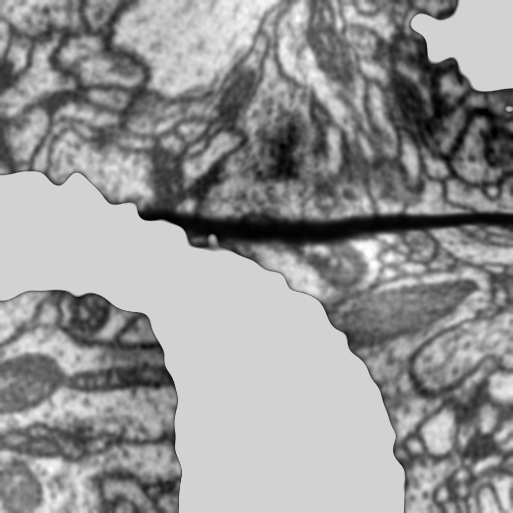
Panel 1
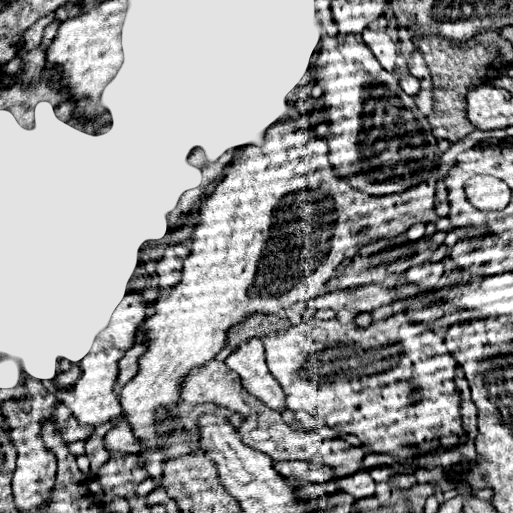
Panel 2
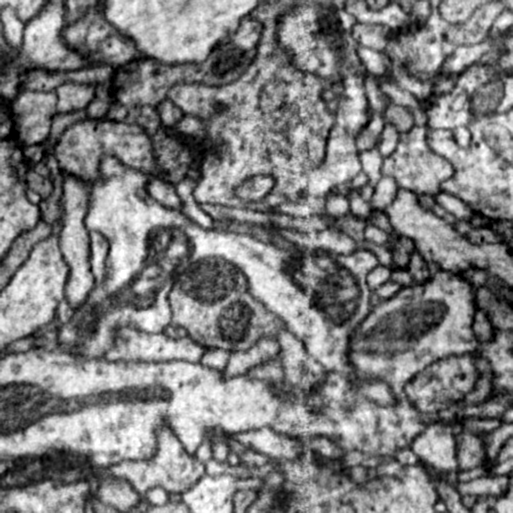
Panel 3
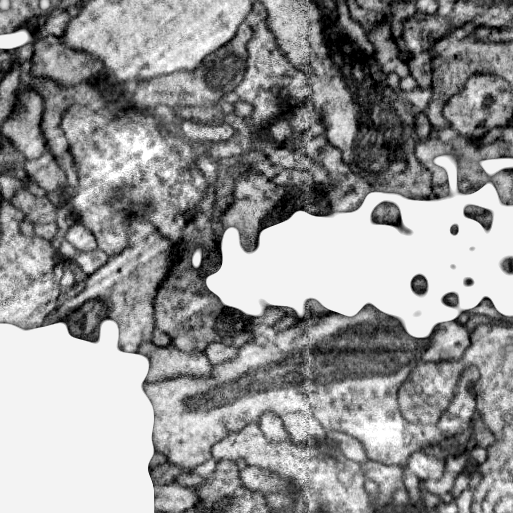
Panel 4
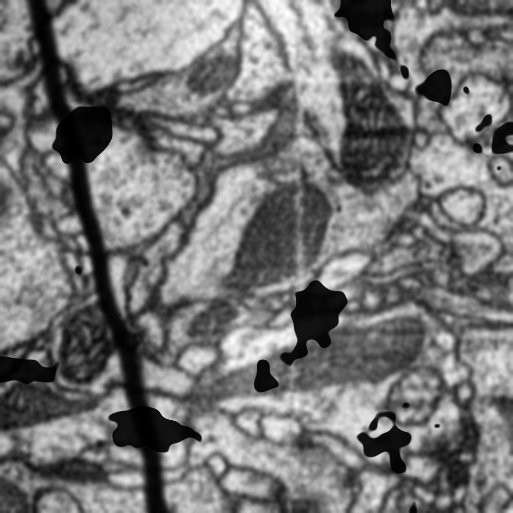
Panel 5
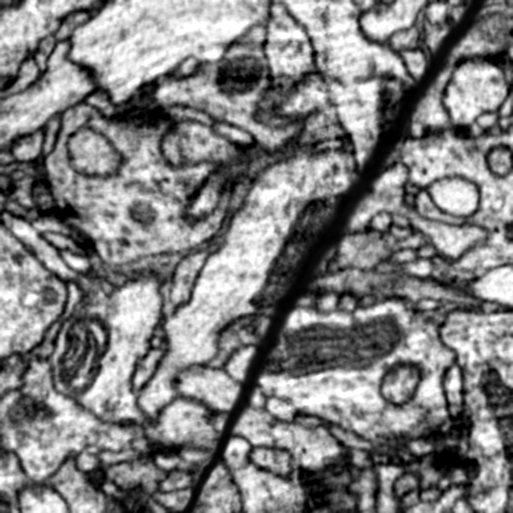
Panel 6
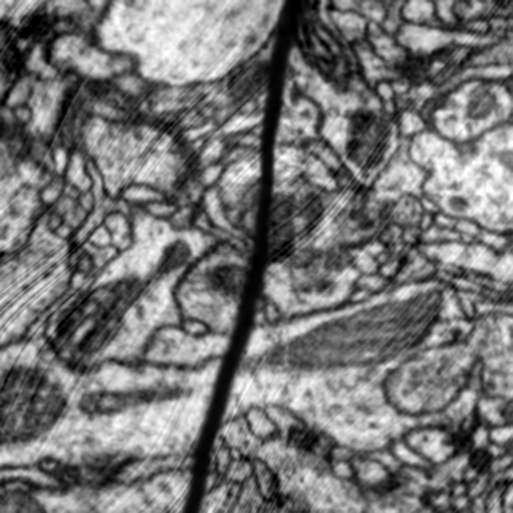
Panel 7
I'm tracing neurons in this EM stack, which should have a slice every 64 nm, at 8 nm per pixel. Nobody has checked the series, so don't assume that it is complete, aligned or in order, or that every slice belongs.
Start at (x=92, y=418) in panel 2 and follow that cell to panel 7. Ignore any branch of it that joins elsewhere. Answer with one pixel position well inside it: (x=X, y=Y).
(x=131, y=294)

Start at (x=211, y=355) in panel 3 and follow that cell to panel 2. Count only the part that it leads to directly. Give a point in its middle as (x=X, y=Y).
(x=249, y=361)

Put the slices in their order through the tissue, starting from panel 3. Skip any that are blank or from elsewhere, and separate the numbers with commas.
3, 1, 7, 4, 5, 6, 2

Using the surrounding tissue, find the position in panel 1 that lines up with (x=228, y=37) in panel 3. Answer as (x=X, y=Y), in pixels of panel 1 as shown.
(x=244, y=58)

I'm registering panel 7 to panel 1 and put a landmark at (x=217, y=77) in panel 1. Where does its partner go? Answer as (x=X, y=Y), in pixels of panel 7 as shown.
(x=226, y=63)

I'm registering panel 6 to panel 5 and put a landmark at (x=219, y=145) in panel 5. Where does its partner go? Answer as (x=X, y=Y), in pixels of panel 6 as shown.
(x=256, y=154)

